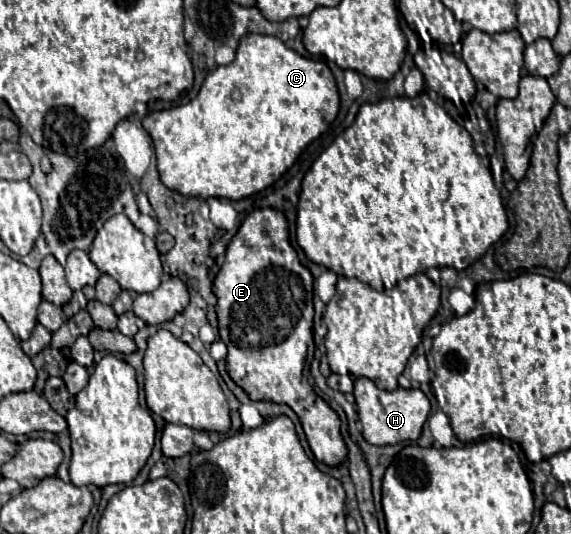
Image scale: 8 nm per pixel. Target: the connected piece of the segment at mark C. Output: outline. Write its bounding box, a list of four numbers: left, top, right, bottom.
[142,34,338,200]

